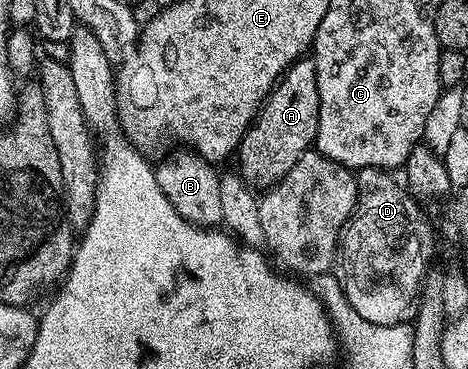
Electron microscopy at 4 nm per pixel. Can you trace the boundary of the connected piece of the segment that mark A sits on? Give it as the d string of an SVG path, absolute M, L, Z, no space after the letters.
M302 59L286 69L285 76L274 85L243 135L235 154L236 160L241 160L241 178L254 190L272 189L305 153L314 148L318 131L319 87L315 79L315 63L311 59Z

